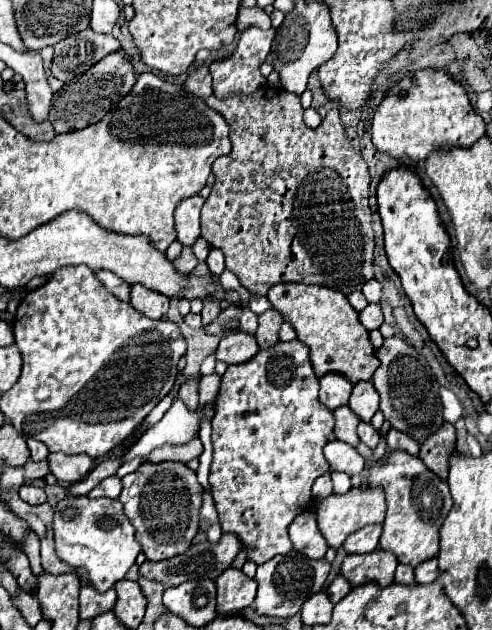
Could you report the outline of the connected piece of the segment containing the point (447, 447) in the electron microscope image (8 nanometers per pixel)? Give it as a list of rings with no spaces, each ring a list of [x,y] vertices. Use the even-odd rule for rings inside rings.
[[[444,424],[436,434],[432,434],[422,446],[418,458],[426,462],[428,470],[432,470],[438,478],[448,478],[448,458],[456,450],[456,432],[452,424]]]

